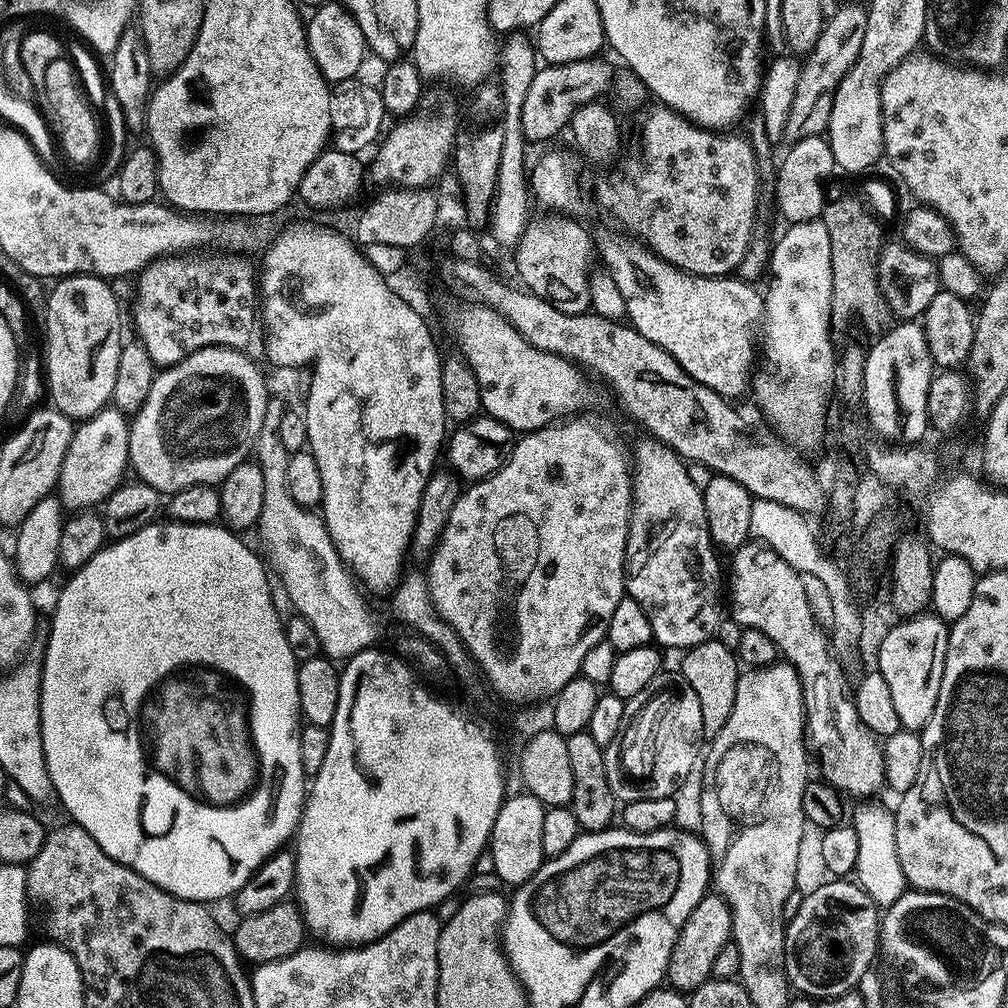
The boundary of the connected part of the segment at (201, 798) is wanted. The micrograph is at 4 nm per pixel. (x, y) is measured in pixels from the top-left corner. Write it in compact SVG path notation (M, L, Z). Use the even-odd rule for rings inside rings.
M153 522L146 525L142 530L138 530L129 536L121 536L105 543L90 562L86 562L80 568L71 573L68 585L60 588L60 596L56 599L52 616L52 629L48 632L48 645L44 648L42 655L42 667L40 669L40 725L42 726L42 744L46 754L46 766L52 779L53 793L64 803L66 811L72 815L71 819L80 827L86 829L102 846L108 856L119 861L120 864L133 868L142 878L146 878L159 885L162 890L174 894L183 900L199 900L209 902L208 900L224 900L235 897L245 882L257 872L274 852L279 852L285 847L284 844L293 839L300 823L300 816L304 813L306 803L306 777L302 770L302 754L298 751L300 745L300 730L302 727L302 713L300 711L300 695L298 694L298 659L292 653L292 644L288 641L288 636L284 633L285 621L280 618L278 610L272 601L271 586L273 581L270 577L269 569L262 559L261 553L252 548L247 548L241 538L235 531L227 527L215 524L182 524L179 522L167 522L160 524Z

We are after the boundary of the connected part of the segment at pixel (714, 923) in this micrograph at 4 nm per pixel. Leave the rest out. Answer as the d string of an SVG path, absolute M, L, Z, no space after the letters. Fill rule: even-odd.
M709 894L694 906L690 918L686 920L680 936L676 940L674 950L670 954L668 963L667 983L671 987L685 993L691 994L713 975L716 968L716 959L724 952L724 947L729 947L732 940L732 912L723 896Z

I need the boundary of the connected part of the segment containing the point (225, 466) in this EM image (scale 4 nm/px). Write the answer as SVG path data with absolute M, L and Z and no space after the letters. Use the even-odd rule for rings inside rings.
M217 346L215 348L203 348L186 358L182 358L176 364L169 364L161 367L152 379L150 392L146 394L146 400L142 406L131 417L128 433L130 442L128 443L128 459L131 471L136 471L141 481L150 486L154 486L161 494L171 494L180 492L183 488L198 486L199 484L219 485L225 480L231 471L240 463L249 459L250 453L256 447L256 440L259 438L260 431L266 426L268 419L268 406L270 403L270 391L264 385L264 376L260 373L260 368L247 356L247 351L239 348L229 348L227 346Z

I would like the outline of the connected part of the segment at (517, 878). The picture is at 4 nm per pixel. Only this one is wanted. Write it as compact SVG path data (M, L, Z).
M527 794L509 795L500 807L500 813L492 827L490 856L492 852L492 868L502 883L512 884L511 886L524 884L545 862L546 857L542 850L545 811L546 805L541 800Z

